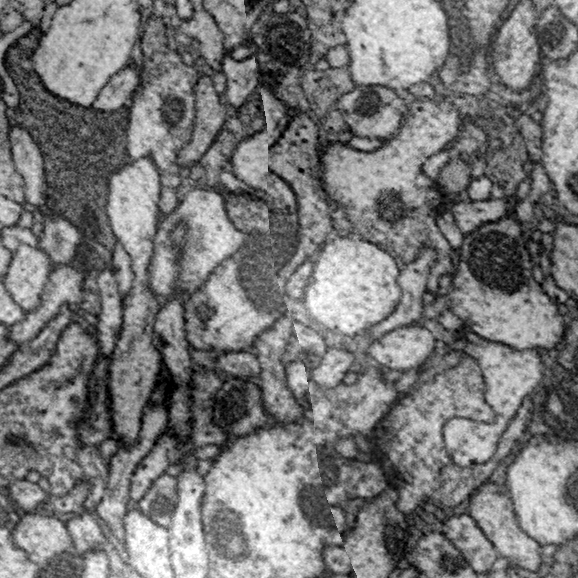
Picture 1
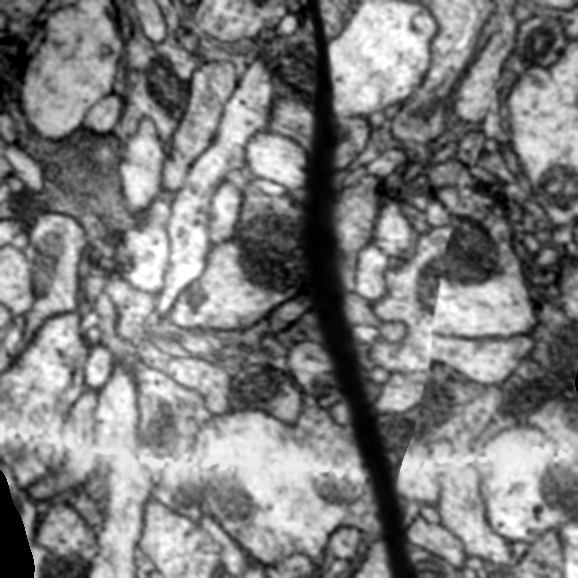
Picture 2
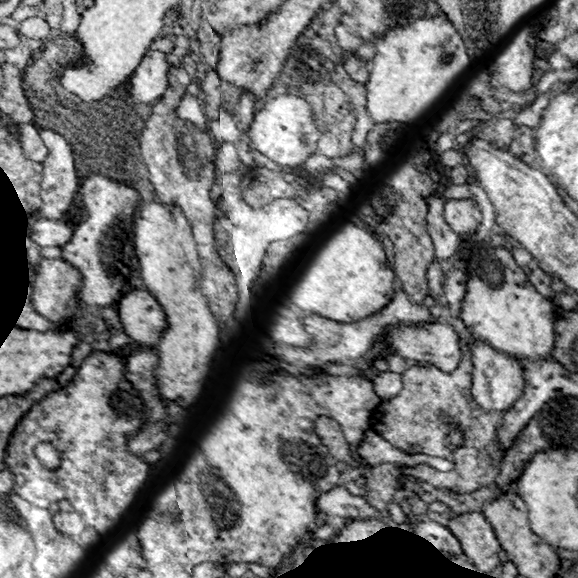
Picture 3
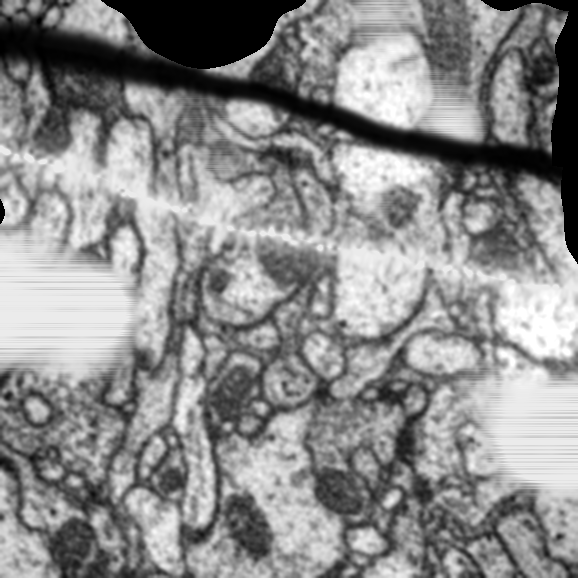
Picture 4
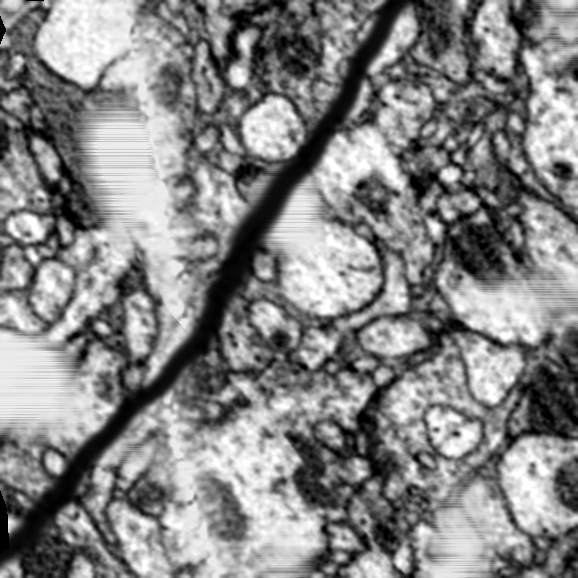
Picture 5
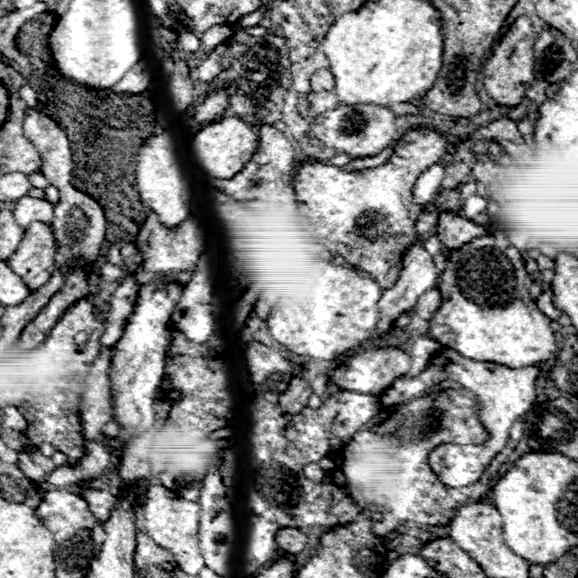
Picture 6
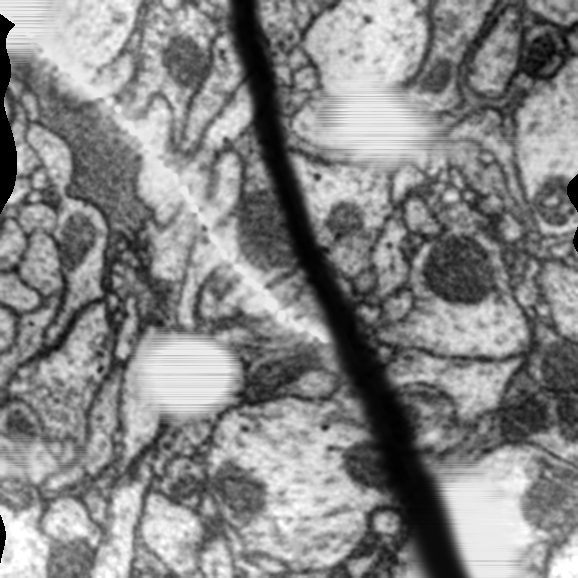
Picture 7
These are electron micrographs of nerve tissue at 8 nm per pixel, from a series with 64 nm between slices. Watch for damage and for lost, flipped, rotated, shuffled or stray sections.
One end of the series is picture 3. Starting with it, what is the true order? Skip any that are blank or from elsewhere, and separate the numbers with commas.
3, 4, 5, 1, 6, 7, 2

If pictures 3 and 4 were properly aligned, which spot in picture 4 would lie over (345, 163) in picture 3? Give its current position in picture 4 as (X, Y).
(314, 132)

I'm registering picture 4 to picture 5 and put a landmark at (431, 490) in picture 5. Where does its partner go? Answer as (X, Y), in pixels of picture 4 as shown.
(462, 516)

